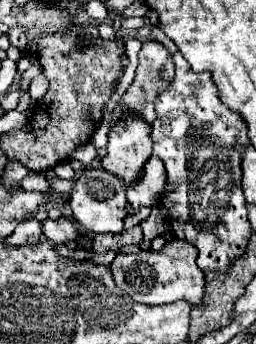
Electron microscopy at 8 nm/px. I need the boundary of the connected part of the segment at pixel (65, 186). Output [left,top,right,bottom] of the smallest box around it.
[45,169,74,199]

